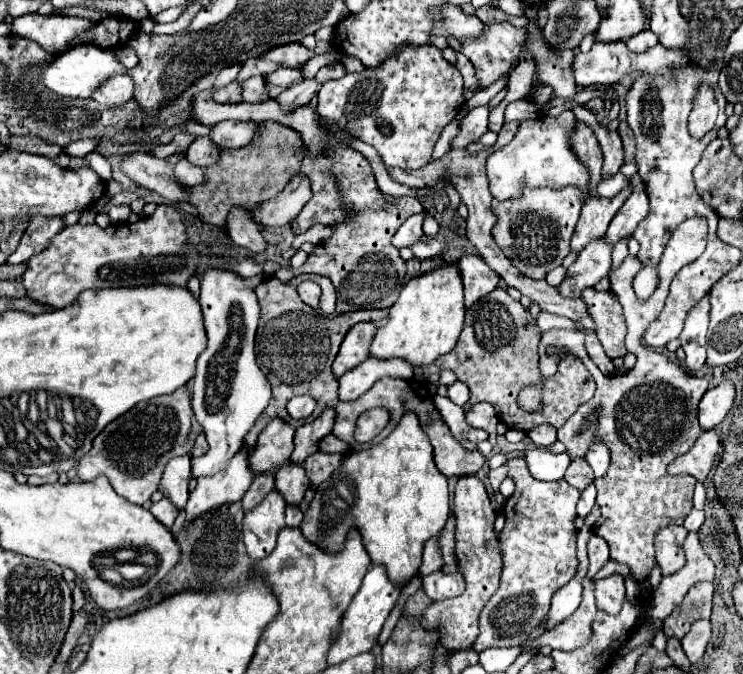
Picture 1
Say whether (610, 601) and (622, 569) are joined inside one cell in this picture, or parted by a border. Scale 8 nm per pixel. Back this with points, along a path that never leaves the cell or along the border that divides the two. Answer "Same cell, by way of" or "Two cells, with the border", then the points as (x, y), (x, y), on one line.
Two cells, with the border (594, 582), (602, 580), (602, 578), (608, 578), (612, 574), (620, 574), (625, 578)

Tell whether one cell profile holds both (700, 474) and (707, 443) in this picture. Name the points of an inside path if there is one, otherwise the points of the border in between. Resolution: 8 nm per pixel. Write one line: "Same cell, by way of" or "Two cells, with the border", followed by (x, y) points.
Same cell, by way of (705, 460)

